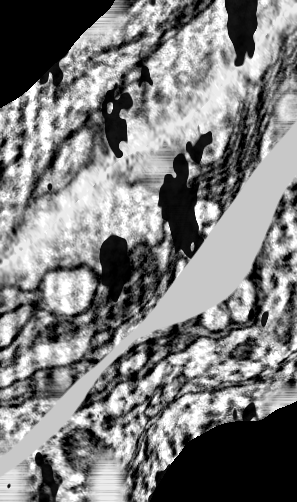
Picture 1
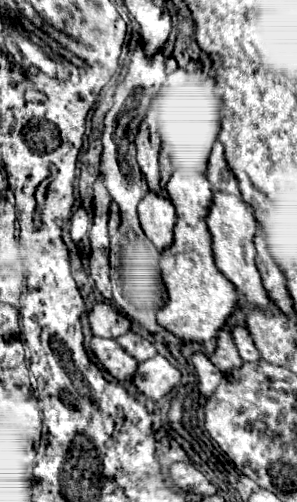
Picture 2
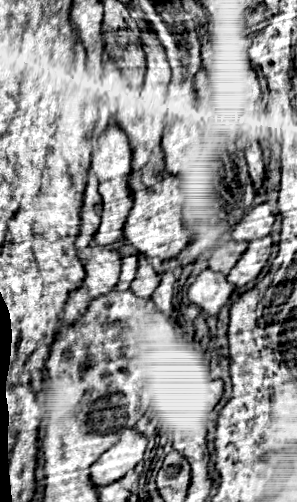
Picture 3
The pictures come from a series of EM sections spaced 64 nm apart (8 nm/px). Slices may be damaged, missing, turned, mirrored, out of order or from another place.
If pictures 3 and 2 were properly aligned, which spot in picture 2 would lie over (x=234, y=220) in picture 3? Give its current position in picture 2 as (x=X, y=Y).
(x=129, y=310)

